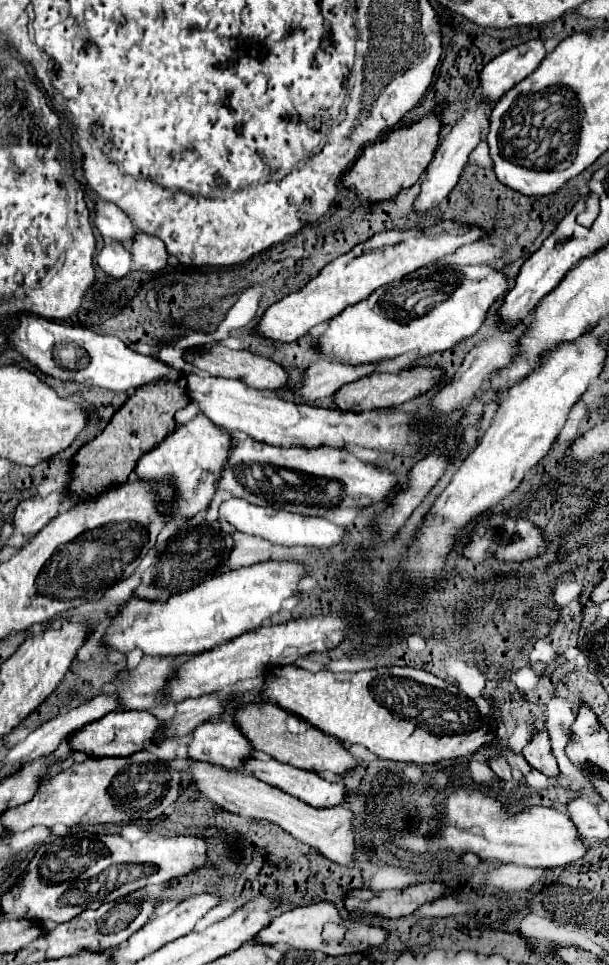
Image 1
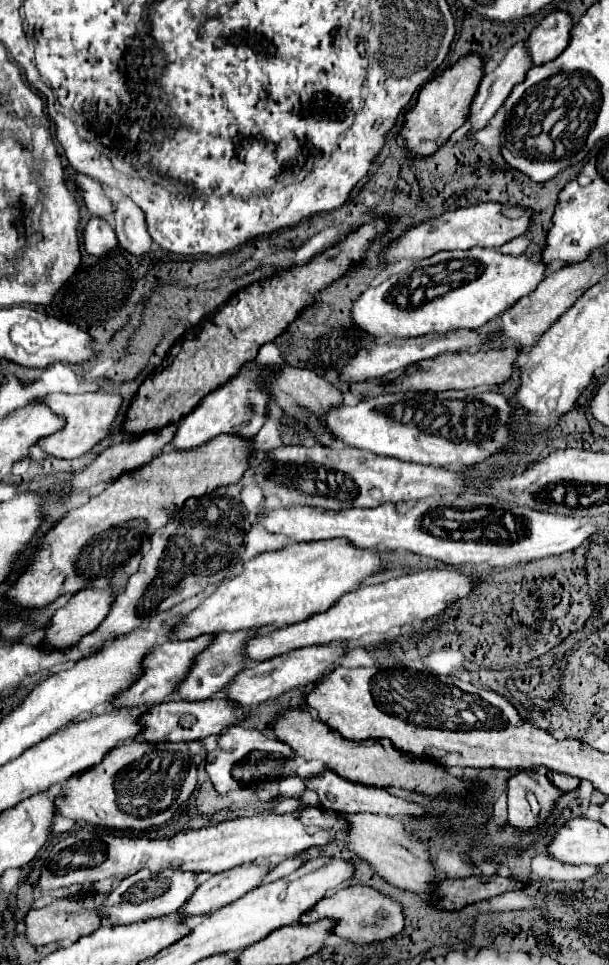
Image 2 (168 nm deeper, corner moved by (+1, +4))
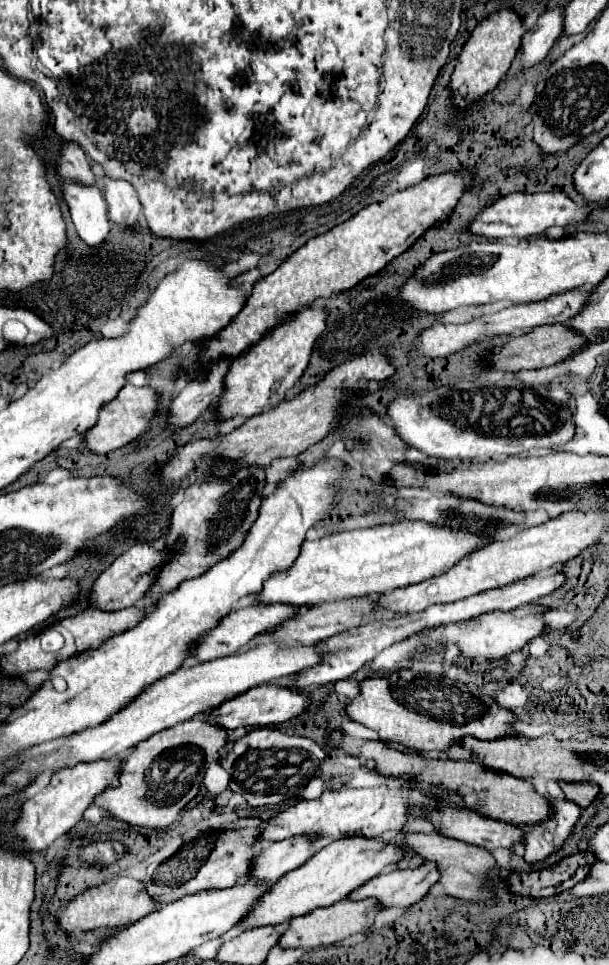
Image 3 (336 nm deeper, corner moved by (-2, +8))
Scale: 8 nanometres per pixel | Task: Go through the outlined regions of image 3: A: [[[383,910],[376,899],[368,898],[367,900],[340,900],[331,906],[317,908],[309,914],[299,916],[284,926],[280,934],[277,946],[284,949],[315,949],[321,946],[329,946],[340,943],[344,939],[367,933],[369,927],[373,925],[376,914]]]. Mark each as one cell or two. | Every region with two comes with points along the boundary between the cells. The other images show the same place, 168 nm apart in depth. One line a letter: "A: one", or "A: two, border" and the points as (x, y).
A: one

